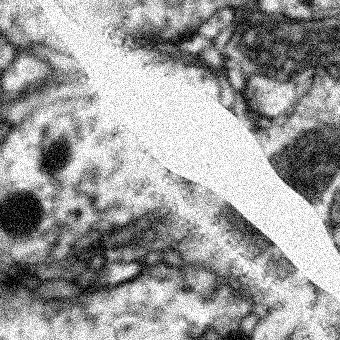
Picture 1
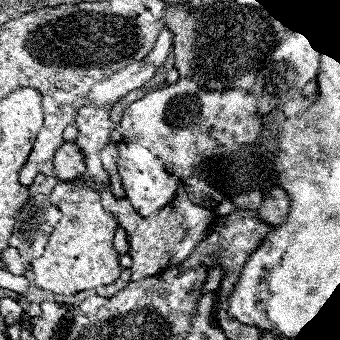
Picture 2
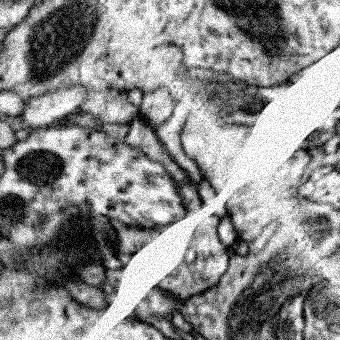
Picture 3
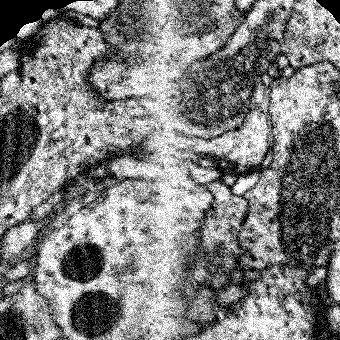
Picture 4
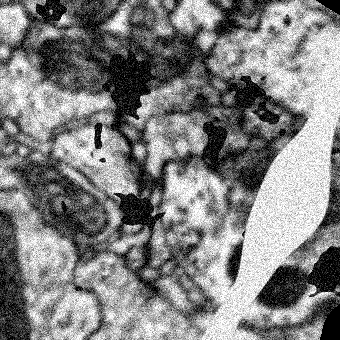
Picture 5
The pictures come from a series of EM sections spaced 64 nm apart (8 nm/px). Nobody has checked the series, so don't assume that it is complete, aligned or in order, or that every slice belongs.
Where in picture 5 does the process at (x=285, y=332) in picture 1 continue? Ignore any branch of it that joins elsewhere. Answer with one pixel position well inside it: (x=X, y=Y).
(x=194, y=12)

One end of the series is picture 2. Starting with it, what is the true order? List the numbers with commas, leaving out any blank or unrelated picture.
2, 3, 5, 4, 1

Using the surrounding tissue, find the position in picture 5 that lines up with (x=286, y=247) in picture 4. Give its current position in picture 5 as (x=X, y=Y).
(x=184, y=69)

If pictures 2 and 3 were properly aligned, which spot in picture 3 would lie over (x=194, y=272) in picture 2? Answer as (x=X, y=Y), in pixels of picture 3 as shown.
(x=194, y=314)

